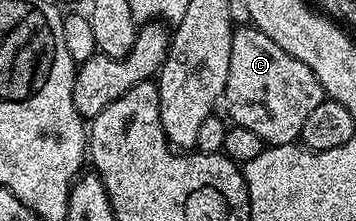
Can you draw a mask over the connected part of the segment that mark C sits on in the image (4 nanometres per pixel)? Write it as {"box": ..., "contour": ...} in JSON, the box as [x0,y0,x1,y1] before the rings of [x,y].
{"box":[223,26,327,146],"contour":[[[252,26],[244,27],[234,31],[231,42],[231,66],[223,97],[223,104],[229,107],[228,119],[238,128],[259,134],[266,146],[294,143],[311,110],[327,99],[323,86],[299,58],[291,58],[267,34]]]}

